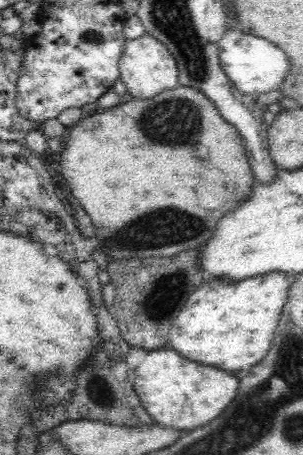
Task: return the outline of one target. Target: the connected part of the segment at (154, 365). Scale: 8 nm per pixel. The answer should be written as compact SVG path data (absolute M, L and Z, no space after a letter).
M172 349L147 351L145 360L135 368L135 386L130 386L153 422L181 431L193 430L215 420L237 394L240 380L229 372L195 364Z

